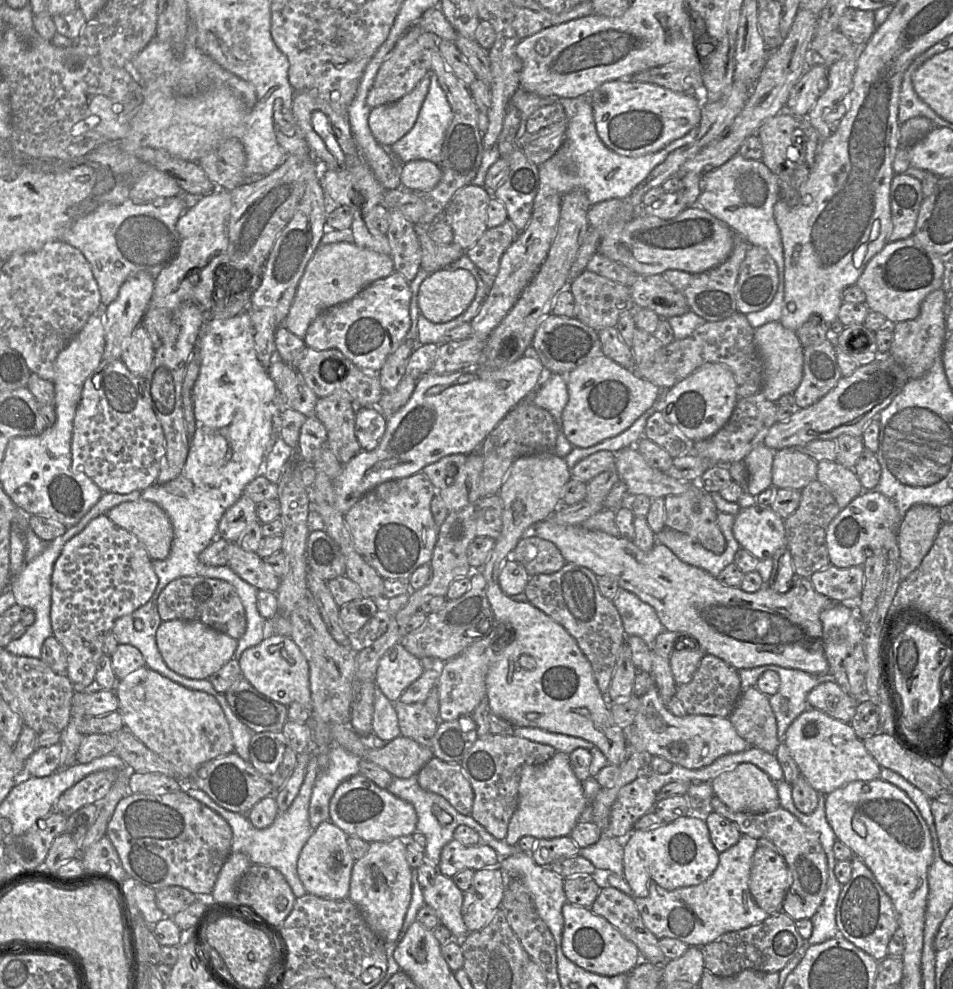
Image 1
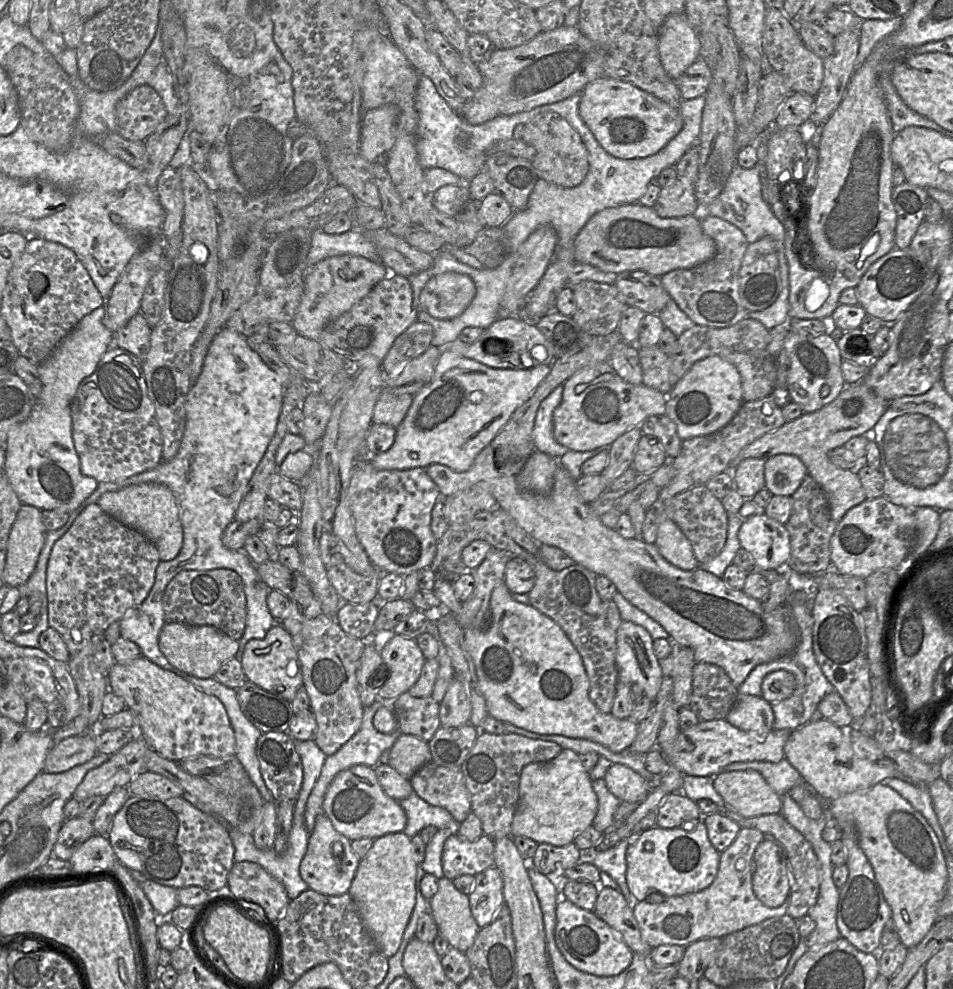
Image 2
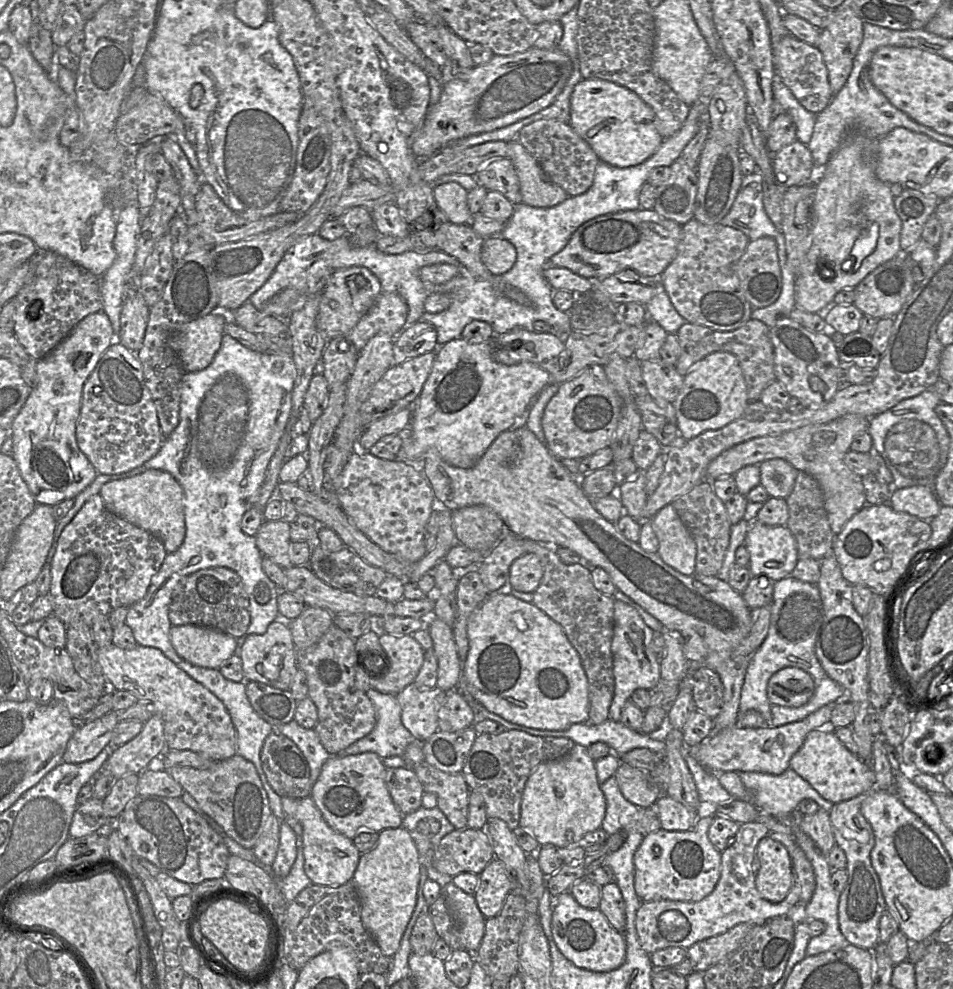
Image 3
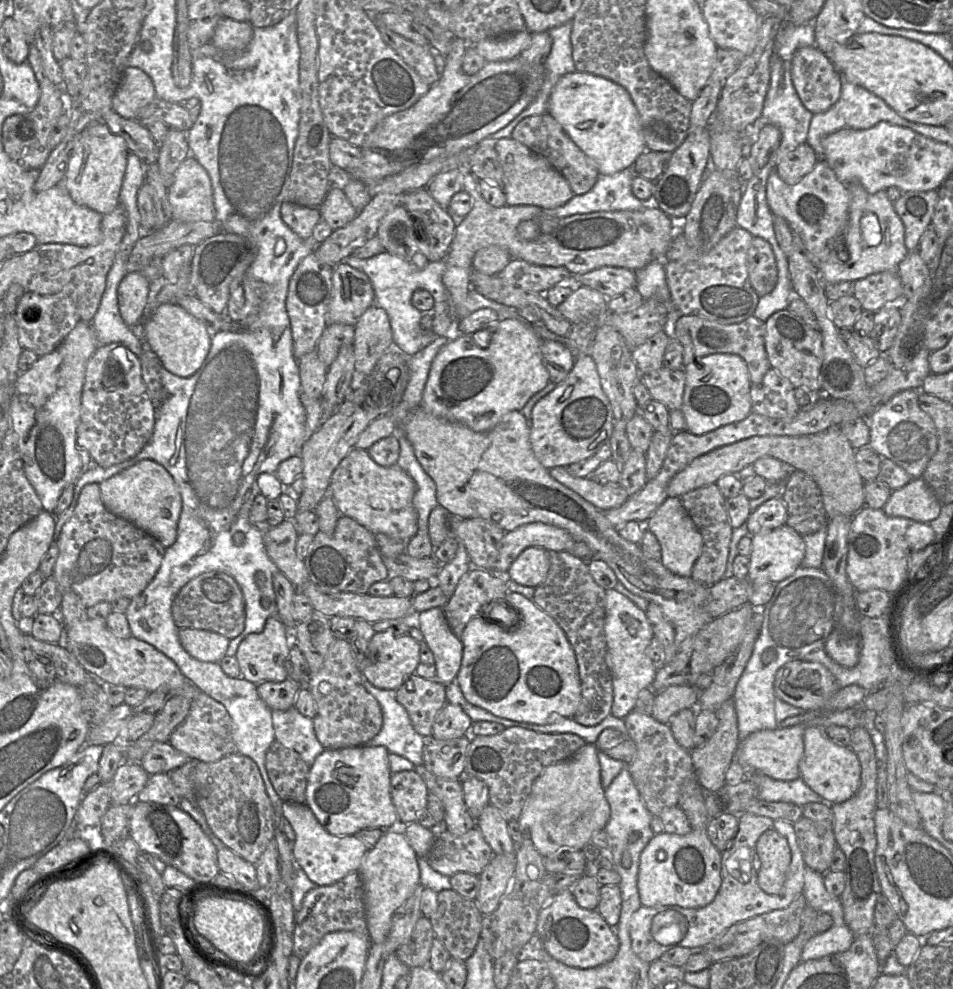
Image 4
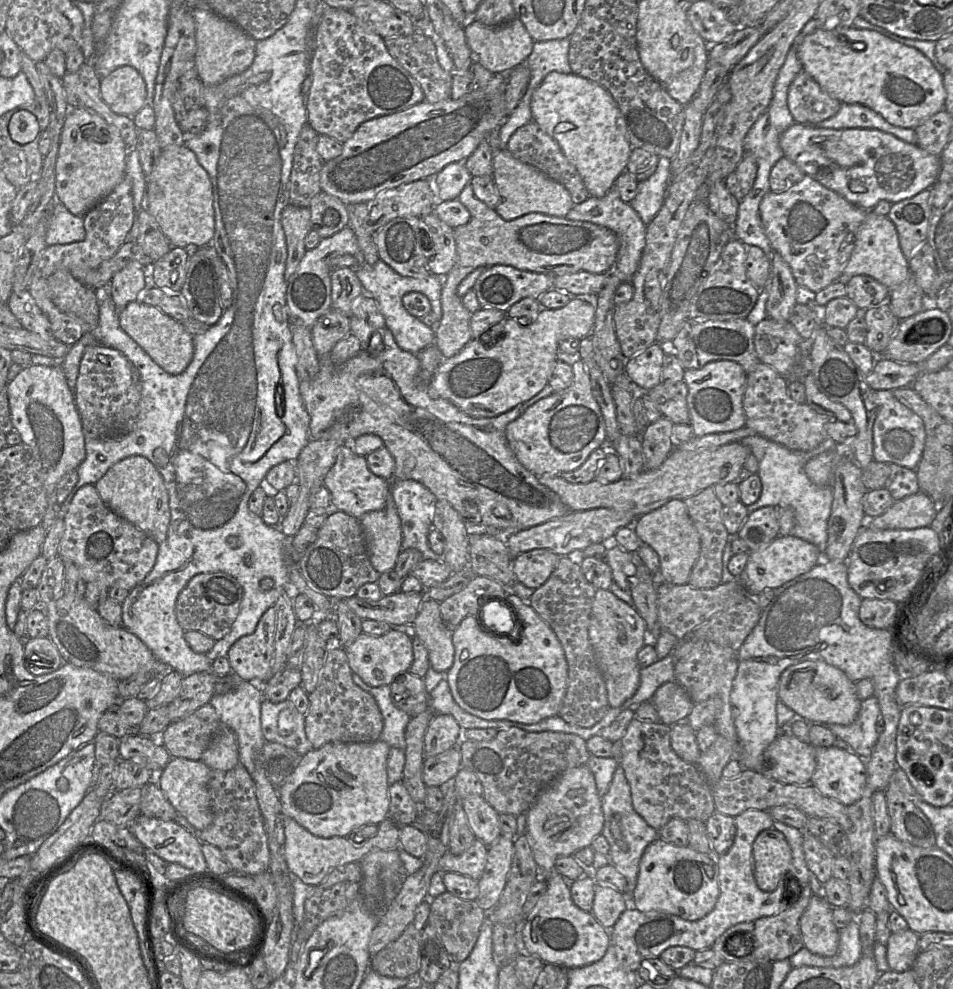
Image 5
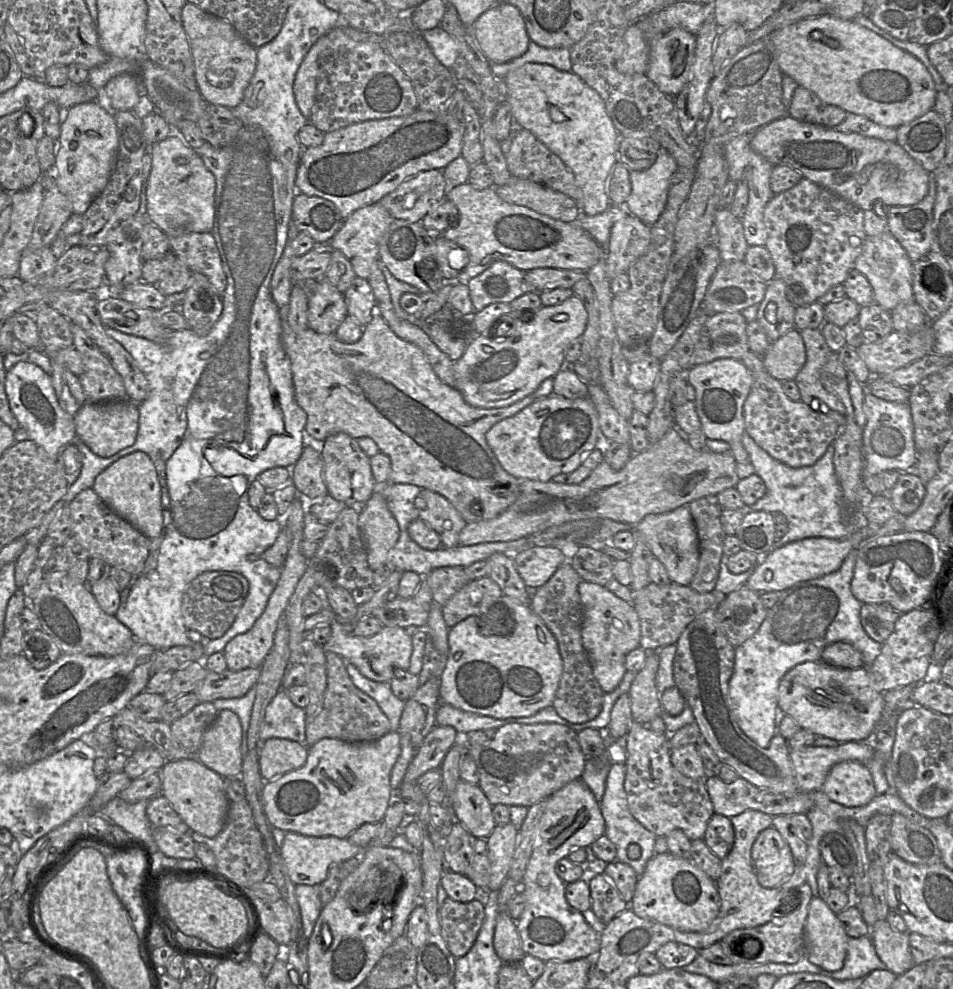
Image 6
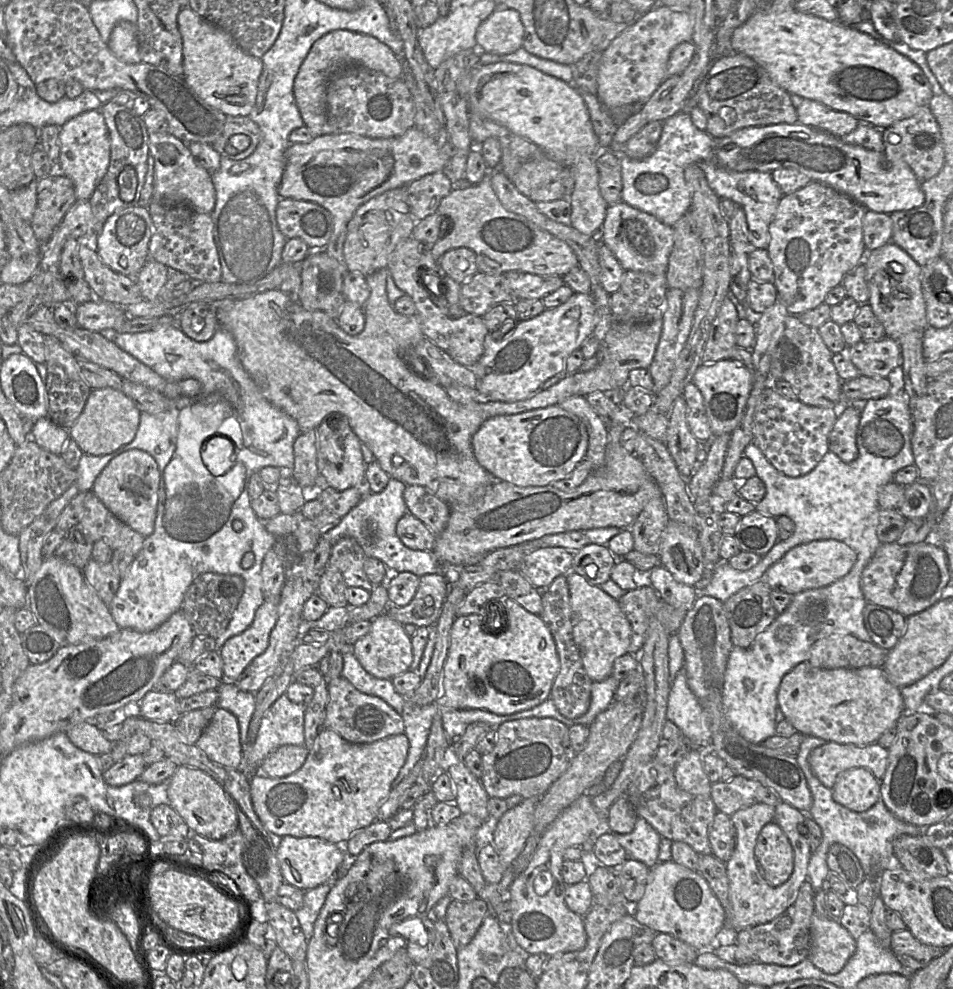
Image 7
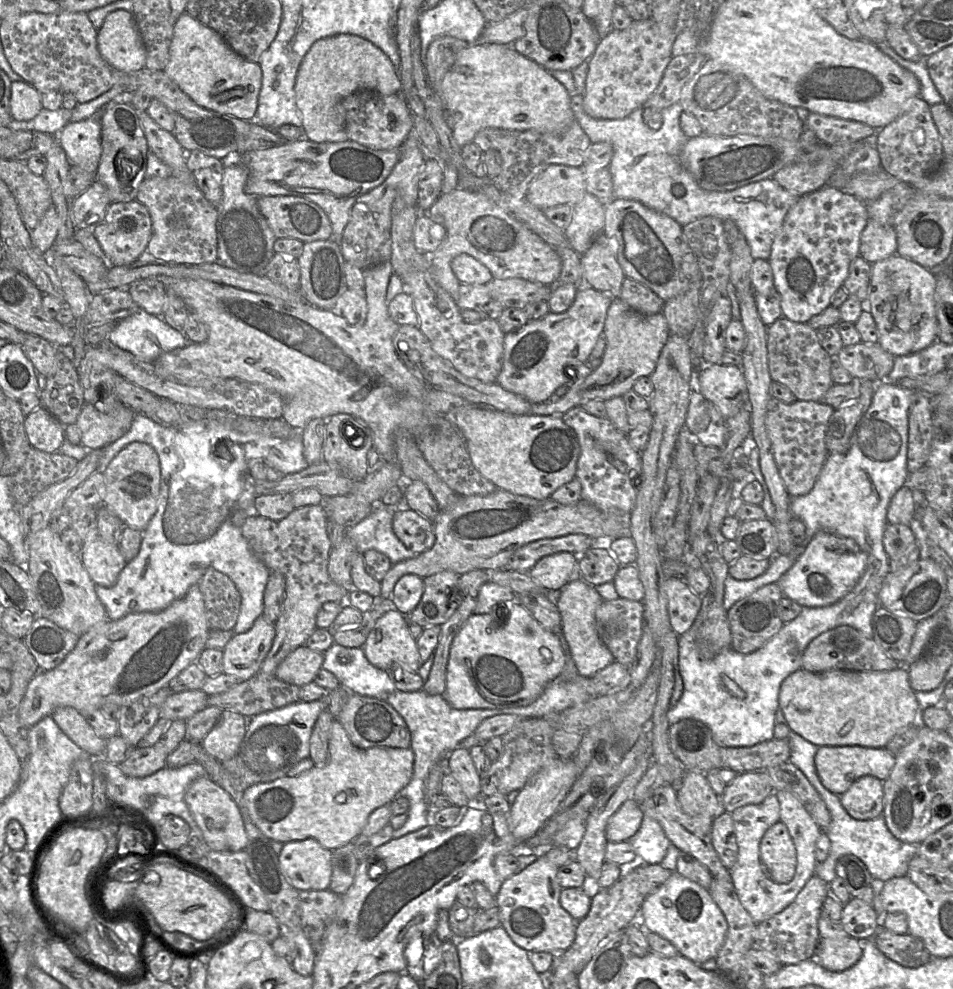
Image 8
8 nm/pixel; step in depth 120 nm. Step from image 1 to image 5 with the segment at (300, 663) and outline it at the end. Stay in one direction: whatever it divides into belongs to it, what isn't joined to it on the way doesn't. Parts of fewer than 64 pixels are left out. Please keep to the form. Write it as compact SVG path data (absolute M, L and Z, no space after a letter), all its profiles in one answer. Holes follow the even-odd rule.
M270 607L259 620L252 634L239 638L229 649L232 673L238 678L256 683L265 683L272 674L277 611Z

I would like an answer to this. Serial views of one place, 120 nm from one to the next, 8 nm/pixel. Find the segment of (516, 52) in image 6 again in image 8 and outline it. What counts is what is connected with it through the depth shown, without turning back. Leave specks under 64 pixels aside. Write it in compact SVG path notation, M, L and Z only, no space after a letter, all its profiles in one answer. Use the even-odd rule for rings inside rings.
M524 7L499 22L487 24L481 33L481 42L513 46L526 34L526 18L527 10Z

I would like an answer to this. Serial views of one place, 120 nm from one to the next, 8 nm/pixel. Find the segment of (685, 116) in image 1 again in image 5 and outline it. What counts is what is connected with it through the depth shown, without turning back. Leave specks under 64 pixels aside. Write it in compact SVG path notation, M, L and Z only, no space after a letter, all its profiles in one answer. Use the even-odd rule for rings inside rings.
M552 71L533 92L530 107L532 120L558 143L566 158L577 169L589 196L603 197L614 186L618 176L626 170L633 149L627 139L618 105L609 91L576 74Z

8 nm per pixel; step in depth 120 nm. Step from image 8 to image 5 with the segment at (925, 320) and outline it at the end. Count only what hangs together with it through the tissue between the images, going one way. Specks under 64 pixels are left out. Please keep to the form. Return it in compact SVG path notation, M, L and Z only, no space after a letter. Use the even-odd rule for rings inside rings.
M872 210L867 211L840 280L846 282L855 275L869 275L889 289L900 285L910 276L909 259L904 256L901 250L897 229L888 216L875 214Z

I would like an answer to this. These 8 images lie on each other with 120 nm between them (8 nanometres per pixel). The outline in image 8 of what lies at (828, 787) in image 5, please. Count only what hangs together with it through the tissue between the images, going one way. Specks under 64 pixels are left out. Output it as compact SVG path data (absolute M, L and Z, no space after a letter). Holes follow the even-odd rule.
M874 776L858 778L838 796L843 808L856 820L875 819L883 813L883 781Z

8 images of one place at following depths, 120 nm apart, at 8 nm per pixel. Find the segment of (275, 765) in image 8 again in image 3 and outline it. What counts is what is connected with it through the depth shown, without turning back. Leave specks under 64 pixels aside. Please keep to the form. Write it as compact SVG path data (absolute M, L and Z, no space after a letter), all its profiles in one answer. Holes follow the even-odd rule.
M294 719L289 723L275 728L291 739L301 750L310 767L310 778L313 784L317 781L324 763L331 756L322 745L315 729L306 729Z

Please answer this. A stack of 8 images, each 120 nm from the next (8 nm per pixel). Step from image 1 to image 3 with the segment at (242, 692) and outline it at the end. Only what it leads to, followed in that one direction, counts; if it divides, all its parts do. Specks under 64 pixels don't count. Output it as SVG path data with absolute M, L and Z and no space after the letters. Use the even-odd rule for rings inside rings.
M250 681L246 682L246 694L254 711L274 729L294 719L298 702L290 690Z

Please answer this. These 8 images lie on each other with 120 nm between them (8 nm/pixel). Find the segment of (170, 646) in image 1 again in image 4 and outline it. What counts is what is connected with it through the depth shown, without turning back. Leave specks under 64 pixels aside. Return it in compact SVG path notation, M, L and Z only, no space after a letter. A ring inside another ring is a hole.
M193 628L179 630L179 639L186 652L204 662L219 663L225 656L230 639L216 632Z

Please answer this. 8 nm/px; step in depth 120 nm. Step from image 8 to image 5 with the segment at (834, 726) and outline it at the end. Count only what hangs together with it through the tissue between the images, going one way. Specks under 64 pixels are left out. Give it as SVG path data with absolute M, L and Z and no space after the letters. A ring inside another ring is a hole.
M803 661L787 667L780 676L778 698L788 708L793 710L797 717L809 723L850 725L858 716L862 701L858 698L856 687L847 675L832 665L823 661Z

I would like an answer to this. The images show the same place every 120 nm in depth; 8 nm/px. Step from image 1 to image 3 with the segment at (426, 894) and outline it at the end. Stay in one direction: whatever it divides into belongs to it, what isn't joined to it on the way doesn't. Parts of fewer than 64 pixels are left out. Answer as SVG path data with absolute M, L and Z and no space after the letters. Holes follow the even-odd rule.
M453 882L442 887L442 894L459 924L461 947L470 953L475 953L485 932L486 918L480 911L474 895L464 892Z

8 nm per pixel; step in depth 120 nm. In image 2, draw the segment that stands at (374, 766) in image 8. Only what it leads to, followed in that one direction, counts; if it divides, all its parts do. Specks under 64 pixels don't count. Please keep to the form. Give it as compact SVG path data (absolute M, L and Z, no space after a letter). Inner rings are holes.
M355 765L339 772L329 785L323 812L334 828L350 841L361 838L376 839L390 833L403 832L407 816L400 803L388 796L380 785L374 767Z

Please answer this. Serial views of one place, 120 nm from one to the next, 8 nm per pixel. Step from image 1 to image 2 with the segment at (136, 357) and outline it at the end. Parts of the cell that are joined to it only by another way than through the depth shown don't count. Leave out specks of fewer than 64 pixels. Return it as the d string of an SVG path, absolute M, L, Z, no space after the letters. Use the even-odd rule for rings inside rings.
M141 312L114 334L114 344L135 355L141 362L150 349L151 327Z

